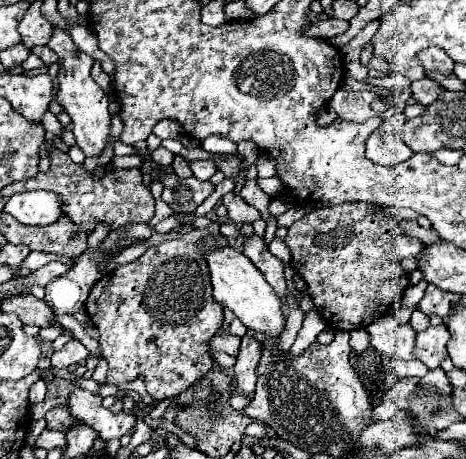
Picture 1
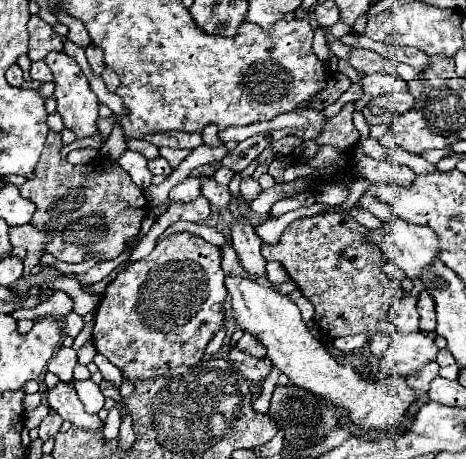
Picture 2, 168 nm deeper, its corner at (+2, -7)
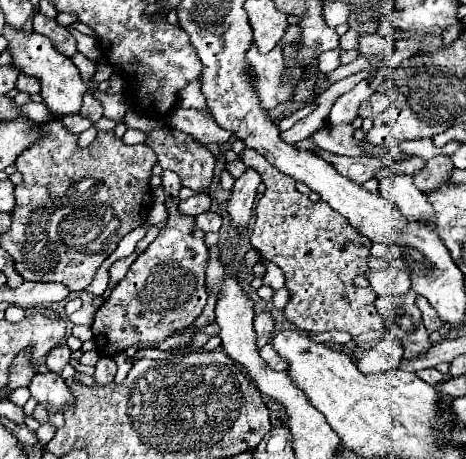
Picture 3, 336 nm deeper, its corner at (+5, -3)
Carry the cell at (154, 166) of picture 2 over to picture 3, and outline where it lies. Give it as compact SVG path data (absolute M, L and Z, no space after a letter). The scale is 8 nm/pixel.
M172 171L162 173L162 187L166 195L168 219L160 235L150 247L134 261L126 277L114 289L102 307L94 315L92 333L100 345L100 353L114 355L130 345L152 347L164 341L172 331L190 325L206 305L206 261L208 249L204 245L204 231L194 223L192 215L184 215L178 209L178 193L182 189L180 179Z

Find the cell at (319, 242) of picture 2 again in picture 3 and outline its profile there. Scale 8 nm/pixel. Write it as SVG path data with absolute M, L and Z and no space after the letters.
M244 149L240 159L248 167L256 167L266 185L256 207L256 223L250 241L260 257L276 263L286 277L288 303L284 317L308 333L348 331L352 339L358 339L366 333L384 331L382 317L374 307L376 293L372 289L358 289L352 283L356 275L368 269L370 239L350 227L342 215L330 211L328 203L312 203L296 189L294 179L282 175L256 151Z

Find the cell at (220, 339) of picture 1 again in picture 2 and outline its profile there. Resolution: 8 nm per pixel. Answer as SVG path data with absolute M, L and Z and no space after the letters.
M237 347L229 351L229 363L235 369L239 369L245 375L245 379L249 379L253 383L255 381L263 381L267 377L269 369L271 369L269 359L253 359L253 357L245 355L243 351L239 351Z

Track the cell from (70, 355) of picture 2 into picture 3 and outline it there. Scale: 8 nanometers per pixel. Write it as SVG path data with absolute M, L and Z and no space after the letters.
M58 345L46 355L46 365L52 373L62 373L64 365L70 361L70 347L68 345Z

